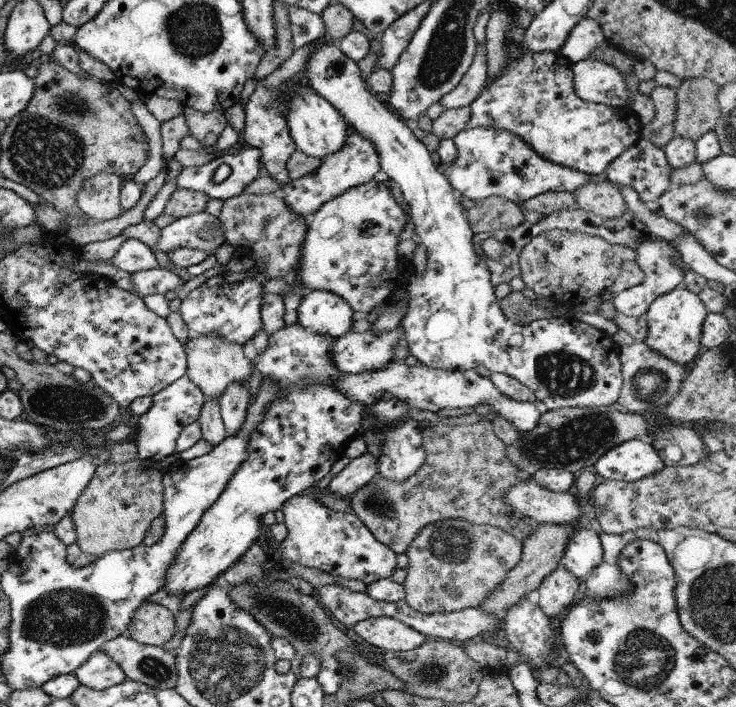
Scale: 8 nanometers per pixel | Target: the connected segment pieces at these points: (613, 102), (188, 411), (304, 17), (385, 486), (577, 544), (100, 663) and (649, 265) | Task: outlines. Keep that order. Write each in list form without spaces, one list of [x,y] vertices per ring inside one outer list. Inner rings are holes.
[[[595,59],[572,63],[573,92],[585,102],[621,108],[628,104],[623,75],[611,65]]]
[[[186,374],[168,384],[163,390],[156,392],[151,397],[149,410],[139,416],[137,420],[136,447],[138,458],[152,461],[157,465],[165,456],[173,454],[179,432],[183,430],[183,426],[198,419],[203,402],[203,393],[187,378]]]
[[[289,6],[287,10],[291,44],[295,49],[319,40],[325,35],[320,15],[303,8],[295,8],[295,6]]]
[[[473,418],[473,423],[470,424],[450,426],[443,422],[437,422],[436,424],[419,424],[418,427],[422,438],[423,452],[425,452],[425,458],[419,470],[399,482],[385,480],[383,476],[377,474],[347,499],[352,512],[371,532],[375,540],[378,540],[383,546],[391,548],[397,555],[407,550],[407,546],[417,536],[420,528],[426,524],[449,519],[466,520],[476,525],[494,526],[503,532],[508,532],[521,542],[525,540],[526,536],[531,536],[531,532],[535,532],[539,523],[526,518],[519,510],[513,510],[513,506],[507,506],[503,502],[505,492],[509,488],[513,488],[513,484],[517,484],[518,470],[507,460],[505,445],[500,439],[497,439],[489,421]]]
[[[588,525],[574,527],[567,536],[560,563],[580,582],[601,562],[601,554],[599,536]]]
[[[100,650],[91,654],[72,673],[80,685],[85,685],[98,691],[111,688],[111,686],[115,686],[126,679],[119,666]]]
[[[650,236],[649,240],[643,240],[642,246],[638,248],[636,253],[638,255],[635,256],[634,262],[639,266],[639,270],[645,272],[645,280],[639,286],[619,292],[611,300],[611,304],[613,304],[617,313],[629,317],[644,316],[649,304],[657,296],[663,296],[663,294],[667,294],[667,292],[671,292],[674,288],[681,286],[683,276],[683,270],[678,268],[678,264],[681,263],[680,258],[675,250],[665,243],[664,240]]]

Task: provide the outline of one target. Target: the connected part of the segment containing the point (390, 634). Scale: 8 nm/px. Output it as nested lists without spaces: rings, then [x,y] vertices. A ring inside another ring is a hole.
[[[389,617],[368,618],[354,624],[353,632],[383,652],[407,652],[427,638],[406,624]]]

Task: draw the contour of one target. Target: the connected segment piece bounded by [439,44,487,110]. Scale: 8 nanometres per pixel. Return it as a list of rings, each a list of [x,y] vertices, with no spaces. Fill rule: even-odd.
[[[476,44],[475,56],[473,56],[467,72],[463,74],[463,78],[459,80],[459,84],[451,92],[440,98],[439,104],[441,104],[443,110],[455,110],[456,108],[470,106],[471,102],[475,100],[475,97],[485,85],[485,80],[487,80],[485,54],[483,44]]]

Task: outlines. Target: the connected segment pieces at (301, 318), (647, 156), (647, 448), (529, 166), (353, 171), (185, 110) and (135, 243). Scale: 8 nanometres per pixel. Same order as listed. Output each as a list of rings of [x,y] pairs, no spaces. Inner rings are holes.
[[[326,290],[305,291],[297,307],[297,324],[336,339],[351,328],[356,315],[340,296]]]
[[[642,136],[635,141],[627,150],[624,150],[619,156],[613,159],[605,169],[607,179],[618,187],[629,187],[639,200],[650,206],[659,196],[663,196],[671,187],[669,185],[669,174],[671,167],[665,158],[663,150],[653,146],[649,140],[645,140]]]
[[[635,438],[605,451],[591,470],[604,480],[635,482],[663,467],[657,451],[646,440]]]
[[[466,126],[452,140],[457,153],[453,164],[448,168],[442,165],[436,167],[447,178],[447,182],[457,195],[469,200],[498,196],[519,206],[522,202],[544,192],[573,193],[575,188],[581,188],[581,184],[585,186],[587,182],[601,182],[597,175],[587,176],[578,170],[553,164],[537,156],[534,149],[511,132]]]
[[[353,131],[351,134],[346,135],[343,146],[337,152],[325,156],[321,160],[320,166],[313,170],[311,174],[305,174],[301,178],[283,184],[279,194],[283,202],[287,204],[287,208],[295,216],[301,216],[308,223],[312,214],[315,214],[317,208],[323,206],[327,200],[347,192],[349,188],[365,184],[365,182],[377,178],[380,174],[381,171],[373,144],[367,138],[363,138],[363,136],[359,136],[357,132]]]
[[[185,105],[182,107],[182,115],[188,132],[205,148],[213,147],[219,133],[227,124],[222,110],[204,113]]]
[[[127,239],[119,250],[110,258],[110,263],[117,270],[124,270],[129,274],[151,270],[155,268],[170,270],[171,265],[160,267],[150,248],[137,239]]]

